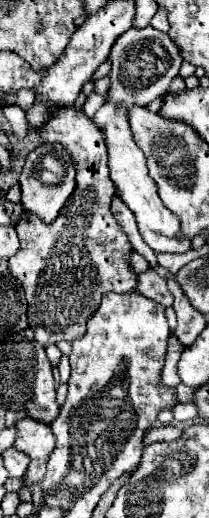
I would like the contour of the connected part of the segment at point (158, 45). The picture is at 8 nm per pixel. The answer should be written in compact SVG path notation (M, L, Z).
M132 26L128 28L128 32L118 36L116 44L112 44L112 52L108 60L112 64L108 72L110 88L106 92L106 102L100 106L100 110L92 120L104 130L104 136L106 136L110 178L120 198L124 200L124 204L136 214L138 230L144 242L154 252L188 252L190 240L180 232L180 220L162 204L156 190L156 182L148 174L144 152L140 152L140 148L136 146L128 124L128 110L132 106L136 104L146 106L148 102L168 92L170 82L178 74L182 64L178 48L168 34L158 32L152 26L144 26L144 28Z

